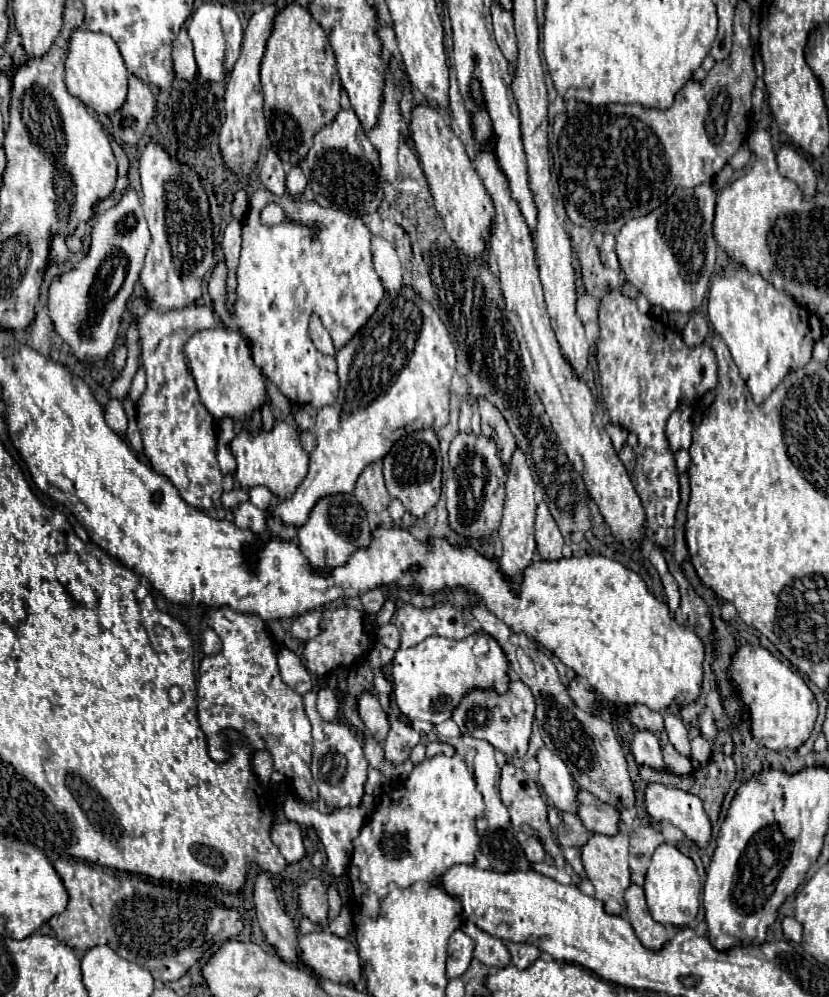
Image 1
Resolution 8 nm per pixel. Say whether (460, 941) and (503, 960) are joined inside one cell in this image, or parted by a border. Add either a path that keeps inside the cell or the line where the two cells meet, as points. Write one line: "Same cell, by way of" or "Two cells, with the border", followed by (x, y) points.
Two cells, with the border (461, 929), (464, 932), (466, 932), (466, 934), (468, 934), (468, 936), (470, 936), (472, 940), (474, 940), (475, 946), (473, 951), (473, 957)

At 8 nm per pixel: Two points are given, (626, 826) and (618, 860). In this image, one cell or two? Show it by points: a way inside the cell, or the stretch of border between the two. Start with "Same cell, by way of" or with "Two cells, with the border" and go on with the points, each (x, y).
Same cell, by way of (623, 843)

